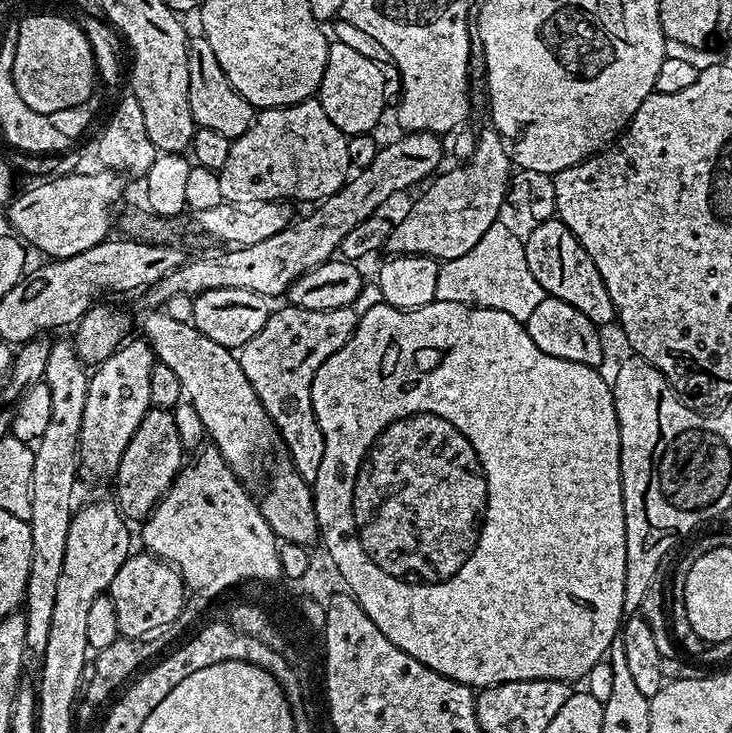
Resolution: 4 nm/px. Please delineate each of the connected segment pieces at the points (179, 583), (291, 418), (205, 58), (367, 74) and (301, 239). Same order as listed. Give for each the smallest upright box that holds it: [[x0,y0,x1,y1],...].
[[106,550,186,637],[238,306,358,486],[186,34,254,141],[318,39,384,136],[146,132,444,306]]

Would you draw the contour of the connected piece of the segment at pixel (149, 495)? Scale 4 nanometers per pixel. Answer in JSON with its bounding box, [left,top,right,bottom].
[114,408,186,521]

